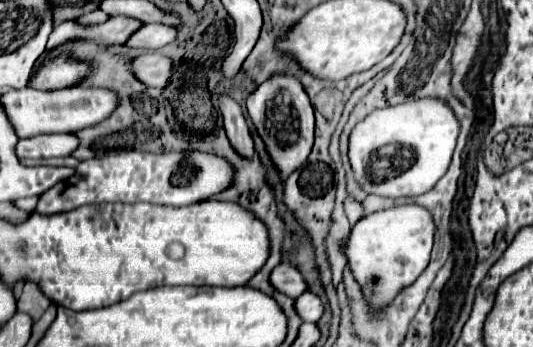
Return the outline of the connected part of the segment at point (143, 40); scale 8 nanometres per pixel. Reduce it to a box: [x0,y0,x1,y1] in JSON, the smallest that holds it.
[124,23,176,51]

